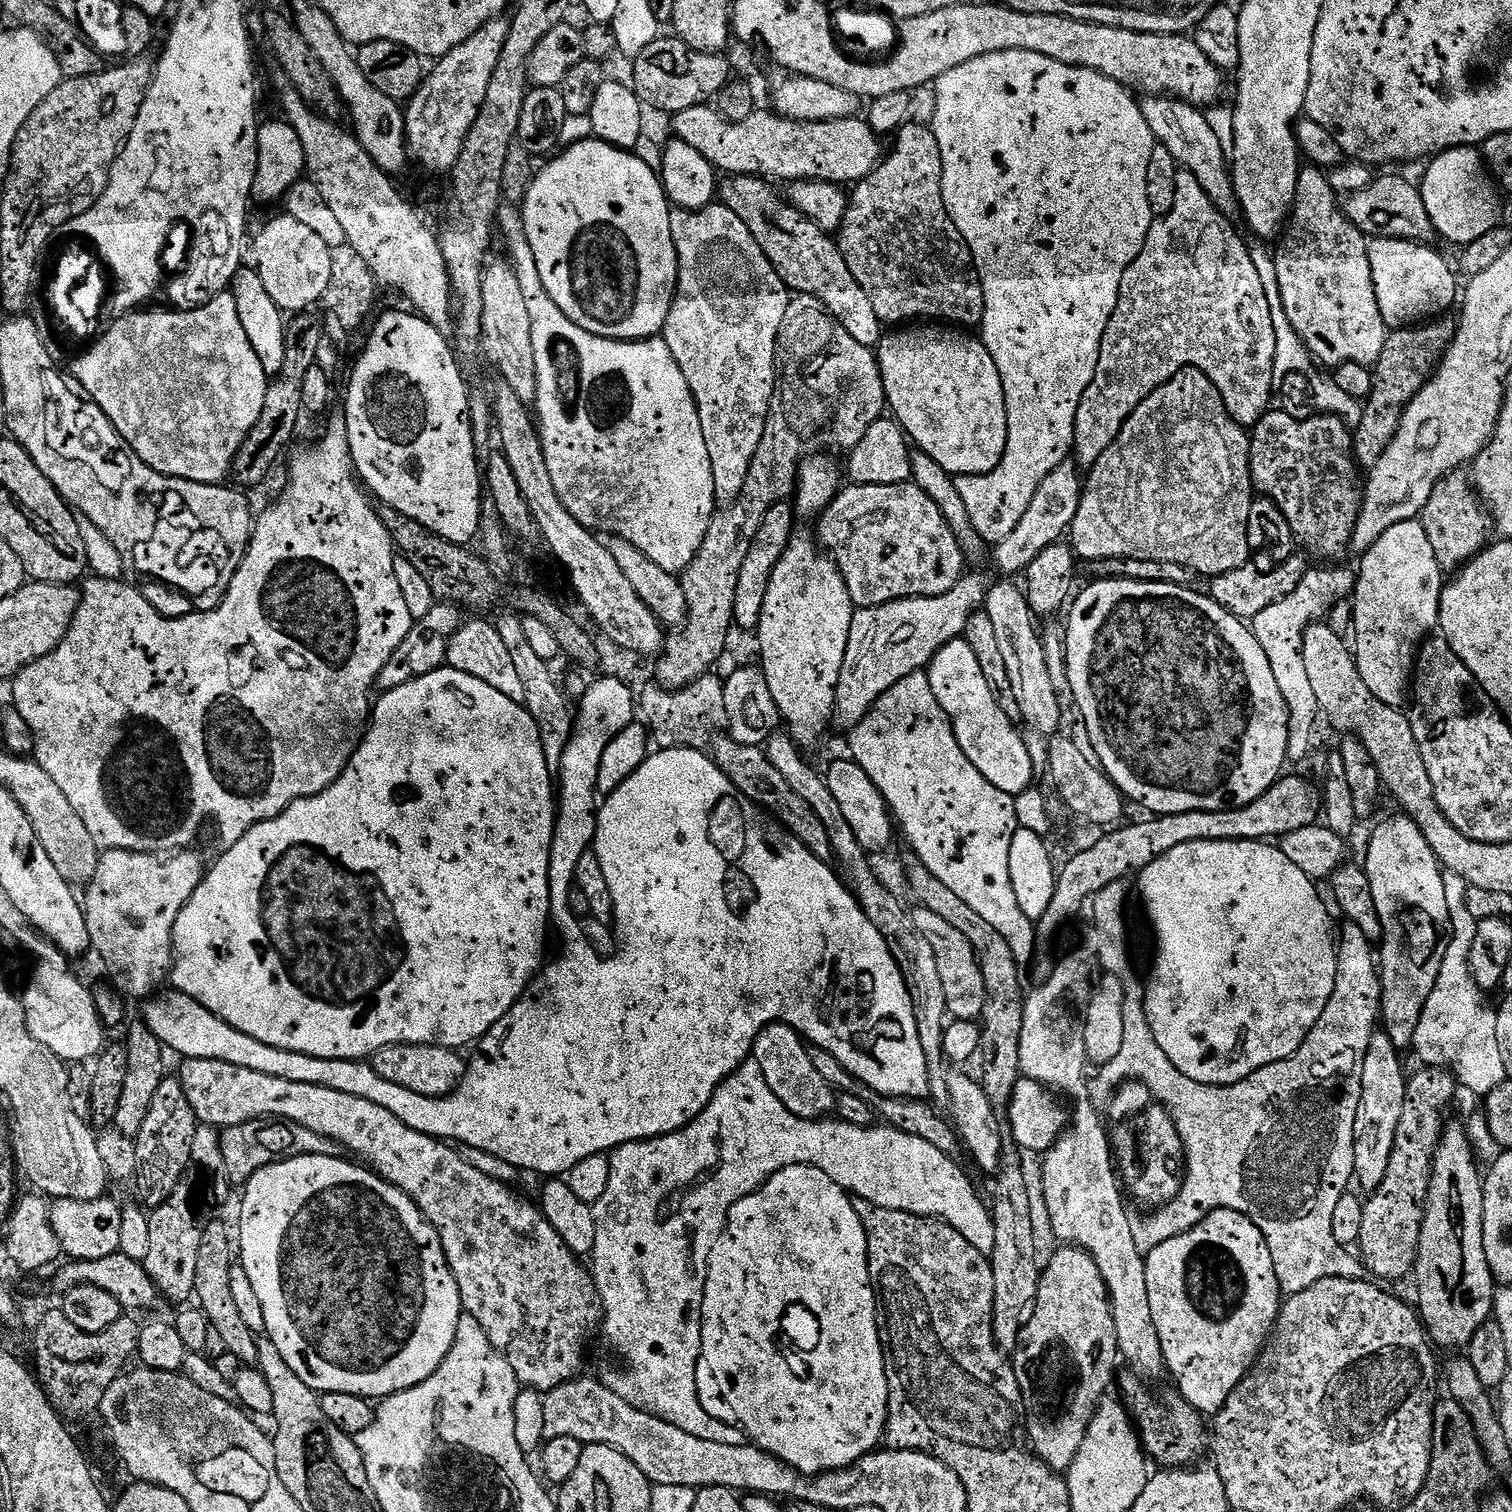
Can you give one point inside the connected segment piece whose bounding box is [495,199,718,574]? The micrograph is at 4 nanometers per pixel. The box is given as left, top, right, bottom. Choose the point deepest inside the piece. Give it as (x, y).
(623, 444)

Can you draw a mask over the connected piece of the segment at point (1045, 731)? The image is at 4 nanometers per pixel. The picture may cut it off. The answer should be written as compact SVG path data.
M1004 578L1001 584L996 584L993 588L991 585L987 589L982 608L988 613L990 623L994 626L994 635L1002 659L1006 661L1006 670L1010 673L1010 687L1014 689L1014 698L1018 698L1023 723L1028 723L1038 735L1052 738L1061 731L1060 700L1056 697L1058 685L1050 678L1044 642L1038 631L1038 620L1032 615L1025 589L1008 580L1011 579Z

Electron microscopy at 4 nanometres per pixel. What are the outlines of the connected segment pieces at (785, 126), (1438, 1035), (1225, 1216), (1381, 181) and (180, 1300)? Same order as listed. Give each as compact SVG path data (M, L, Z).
M699 104L690 110L682 110L671 117L675 139L686 142L702 154L716 170L734 176L758 176L776 180L828 180L832 184L852 186L866 179L882 159L881 137L868 124L867 119L823 120L806 122L777 116L775 111L755 110L744 121L727 120L720 111L708 104Z
M1456 944L1450 945L1444 961L1439 961L1436 984L1423 1002L1411 1046L1421 1065L1450 1066L1457 1085L1479 1098L1487 1098L1490 1090L1504 1084L1510 1076L1504 1069L1506 1057L1498 1042L1497 1009L1484 1004L1484 998L1485 993L1469 971L1469 953Z
M1216 1208L1208 1213L1198 1226L1170 1238L1170 1242L1162 1242L1154 1251L1147 1253L1144 1269L1146 1270L1146 1294L1150 1298L1150 1314L1154 1318L1154 1330L1158 1330L1158 1342L1162 1342L1162 1354L1164 1355L1164 1367L1167 1375L1176 1379L1175 1387L1179 1395L1190 1406L1194 1406L1201 1414L1215 1414L1222 1410L1222 1406L1230 1398L1230 1394L1244 1380L1246 1373L1251 1370L1253 1364L1260 1357L1260 1351L1268 1343L1272 1335L1272 1327L1276 1325L1276 1315L1280 1313L1282 1293L1278 1286L1278 1274L1274 1274L1274 1258L1270 1258L1270 1246L1266 1246L1266 1238L1258 1226L1246 1214L1238 1214L1234 1210Z
M1377 175L1370 186L1351 193L1343 201L1342 207L1356 231L1363 232L1368 238L1392 236L1396 240L1428 242L1434 236L1432 222L1426 214L1426 202L1422 202L1419 187L1400 176Z
M185 1174L174 1194L162 1206L151 1209L150 1250L142 1261L145 1270L156 1284L159 1295L178 1306L187 1305L193 1299L198 1278L198 1249L202 1246L205 1225L200 1224L200 1212L196 1209L196 1180Z

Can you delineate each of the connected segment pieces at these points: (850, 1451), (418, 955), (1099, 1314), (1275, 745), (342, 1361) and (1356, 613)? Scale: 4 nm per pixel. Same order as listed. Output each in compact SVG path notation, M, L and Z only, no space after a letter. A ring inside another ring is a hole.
M790 1166L778 1174L774 1174L756 1192L751 1192L746 1198L739 1200L730 1210L728 1221L724 1227L722 1238L718 1246L710 1254L710 1262L706 1270L706 1290L702 1298L702 1350L700 1351L700 1361L696 1367L696 1385L702 1406L710 1418L721 1420L724 1424L731 1424L734 1428L739 1428L745 1437L763 1452L769 1452L771 1456L777 1456L782 1462L786 1462L798 1472L809 1476L818 1476L822 1472L830 1472L838 1468L848 1468L851 1464L856 1464L870 1452L875 1452L881 1447L886 1436L888 1427L888 1379L886 1378L886 1362L884 1361L884 1347L880 1345L880 1320L878 1319L878 1293L872 1286L872 1275L868 1269L868 1239L866 1230L856 1213L856 1206L853 1197L844 1191L838 1182L833 1182L822 1170L814 1166Z
M447 666L434 670L422 678L414 678L414 682L405 682L394 690L383 693L375 701L370 712L368 730L364 740L352 756L346 770L326 790L317 796L307 796L294 802L281 814L254 826L234 846L221 851L220 861L209 867L204 873L200 885L186 902L186 906L178 914L172 931L172 953L174 959L170 964L171 987L178 992L185 992L194 998L206 1010L210 1010L218 1018L222 1018L230 1026L242 1030L242 1034L250 1034L250 1038L258 1038L258 1042L266 1042L266 1046L278 1046L282 1050L290 1050L298 1054L310 1054L314 1058L338 1058L339 1060L359 1060L371 1058L378 1050L391 1044L437 1044L443 1048L464 1050L467 1044L475 1045L498 1021L504 1017L529 991L534 977L542 967L544 956L544 939L550 936L550 909L548 906L548 867L550 866L550 850L552 849L552 826L556 814L554 803L554 772L543 752L542 738L534 718L530 716L523 704L506 698L494 686L482 682L482 678L474 678L474 674L462 674L462 670L454 670Z
M1075 1244L1060 1246L1049 1258L1048 1265L1043 1265L1036 1302L1032 1308L1033 1317L1021 1330L1016 1349L1010 1356L1020 1387L1022 1412L1028 1415L1025 1420L1023 1417L1022 1424L1028 1427L1031 1451L1053 1472L1064 1474L1074 1462L1101 1400L1109 1395L1108 1387L1111 1384L1113 1387L1117 1379L1116 1360L1121 1359L1108 1287L1087 1248Z
M1099 578L1091 581L1093 584L1089 588L1084 588L1075 593L1070 607L1067 609L1068 620L1066 619L1066 666L1068 667L1067 691L1072 691L1072 696L1076 699L1076 708L1080 711L1080 716L1084 719L1084 728L1088 731L1088 740L1092 743L1091 751L1095 759L1108 776L1109 780L1115 784L1121 796L1132 800L1136 804L1141 804L1145 808L1145 813L1157 816L1174 814L1186 814L1187 811L1229 811L1231 808L1244 807L1248 803L1254 802L1262 794L1270 790L1273 783L1279 780L1285 771L1284 760L1289 759L1288 755L1288 711L1282 698L1282 690L1278 690L1278 682L1274 682L1274 670L1270 670L1270 658L1266 658L1266 650L1258 642L1258 638L1252 633L1251 627L1245 621L1240 620L1234 614L1230 614L1218 602L1214 602L1211 596L1203 591L1195 592L1195 587L1182 584L1167 584L1166 582L1134 582L1133 580L1101 580Z
M295 1156L258 1170L258 1174L254 1174L254 1178L243 1185L242 1192L244 1201L240 1204L240 1228L238 1224L238 1263L246 1270L258 1293L266 1336L274 1342L274 1346L278 1346L290 1370L294 1370L294 1374L298 1374L306 1386L310 1386L317 1394L337 1392L365 1398L383 1398L418 1386L418 1382L426 1382L426 1378L430 1378L430 1374L442 1366L446 1354L450 1354L454 1346L462 1315L458 1282L454 1282L454 1274L446 1262L446 1254L435 1226L421 1214L420 1207L401 1188L395 1188L375 1172L348 1158L339 1160L325 1156Z
M1419 519L1391 526L1359 560L1356 591L1351 601L1352 628L1356 631L1356 665L1362 674L1362 682L1366 682L1370 694L1374 694L1378 702L1386 702L1386 706L1391 708L1403 709L1410 692L1418 649L1429 633L1439 625L1440 594L1444 590L1446 580L1438 566L1438 558L1434 558L1430 538L1426 538L1426 530Z

